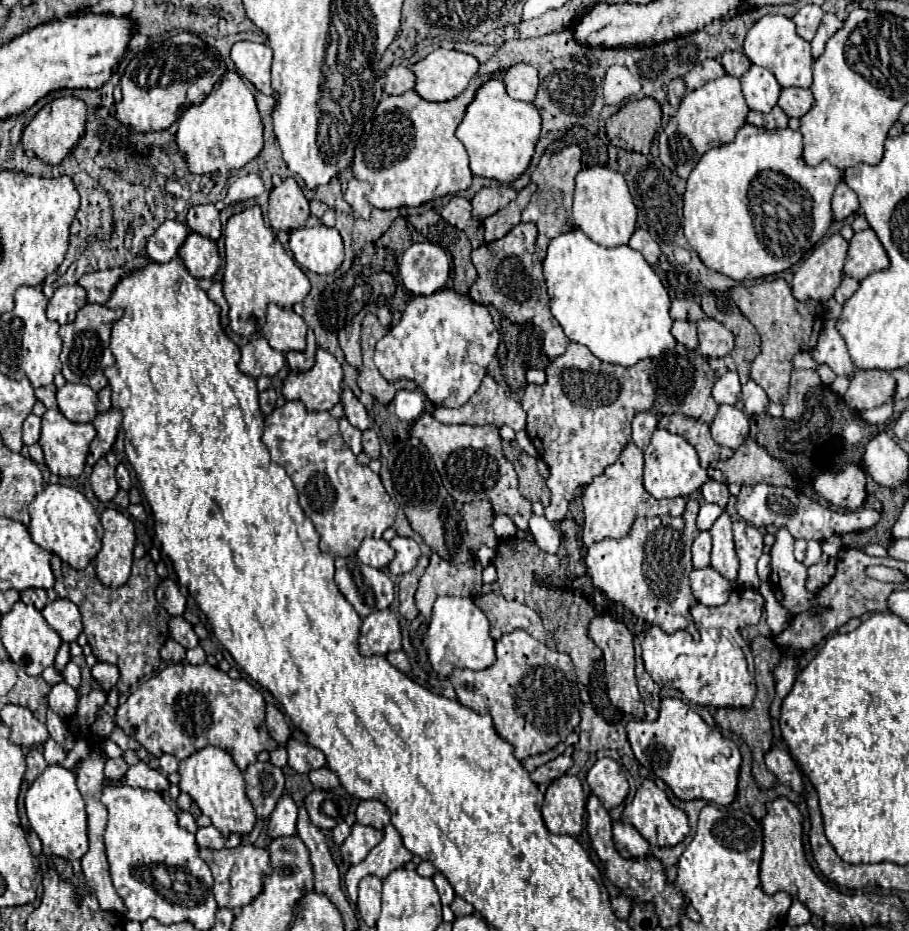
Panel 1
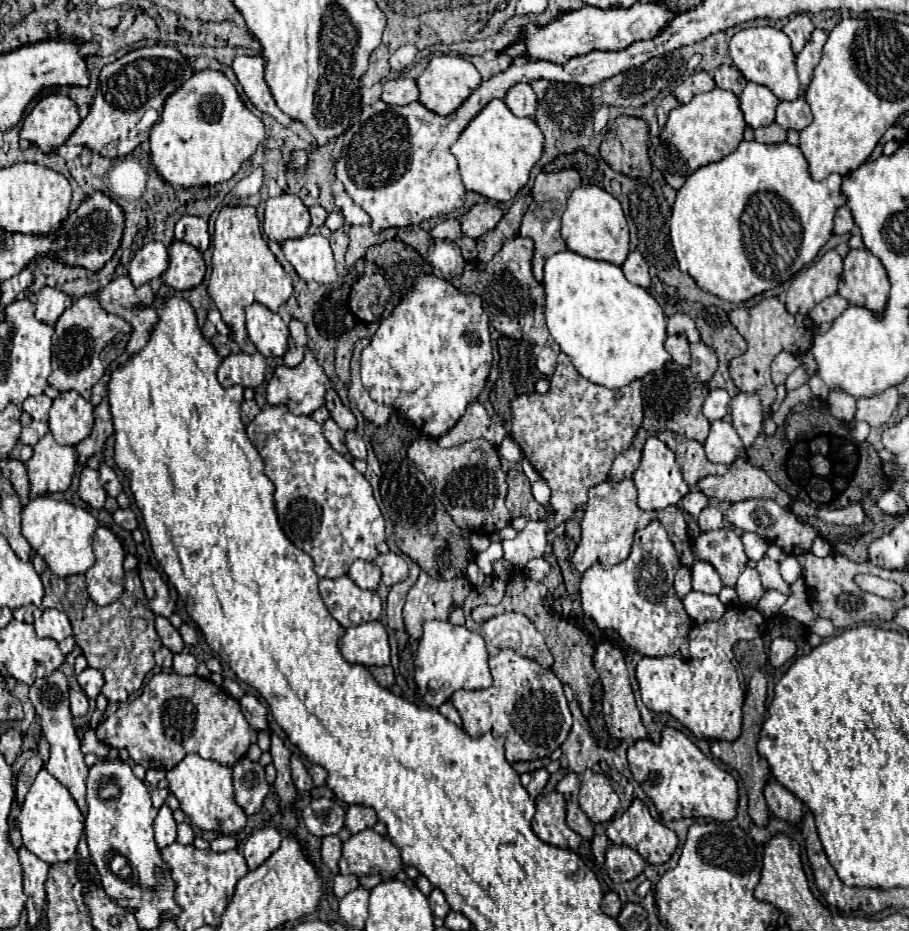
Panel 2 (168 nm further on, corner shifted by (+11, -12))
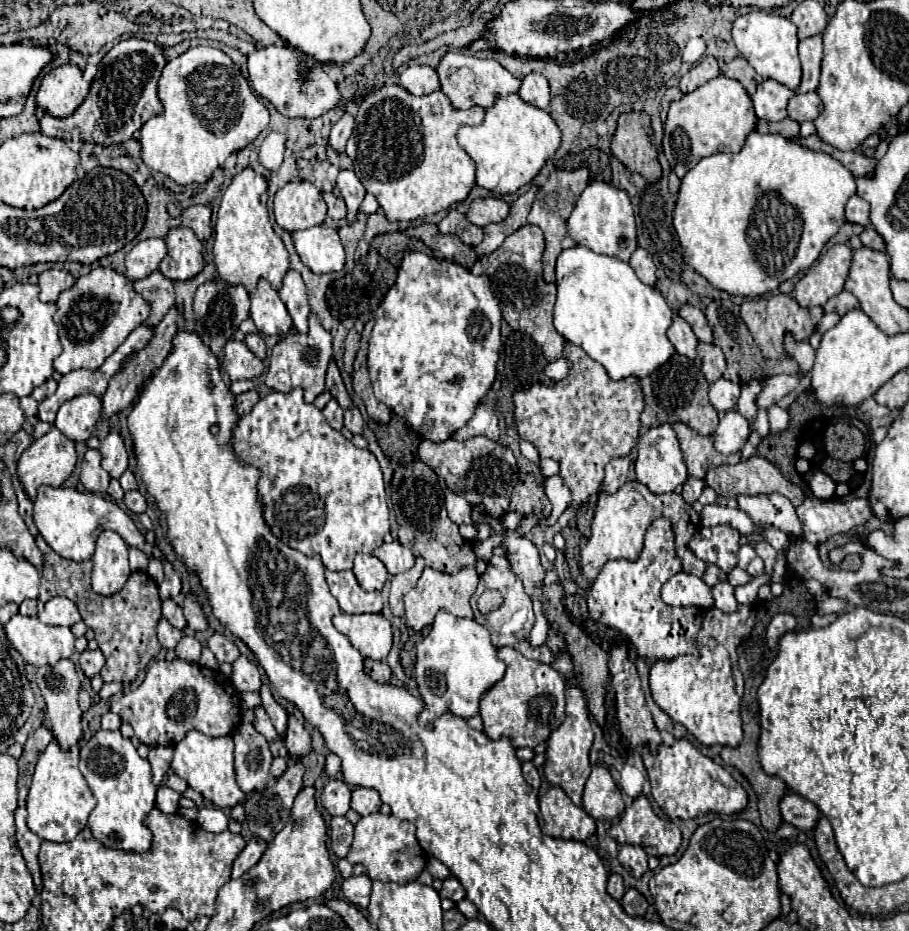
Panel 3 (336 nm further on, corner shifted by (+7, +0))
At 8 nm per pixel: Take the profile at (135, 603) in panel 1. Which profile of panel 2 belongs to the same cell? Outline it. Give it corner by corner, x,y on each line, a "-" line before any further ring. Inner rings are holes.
44,569
40,573
40,579
44,583
46,595
44,595
44,605
60,609
68,615
72,629
74,629
74,639
76,645
82,649
86,661
90,667
98,669
104,675
104,687
102,693
110,703
124,703
132,693
136,693
144,677
152,671
154,667
154,651
156,647
160,649
162,643
154,631
154,615
146,607
146,595
142,589
140,573
138,569
126,571
124,577
124,593
120,599
116,599
110,605
96,605
86,593
86,583
84,575
70,575
70,577
56,577
50,569

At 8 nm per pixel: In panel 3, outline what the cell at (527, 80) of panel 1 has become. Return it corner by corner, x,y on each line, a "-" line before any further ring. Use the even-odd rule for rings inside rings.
542,73
526,75
522,79
522,87
520,87
518,95
526,103
536,105
540,109
548,109
550,107
550,87
548,87
548,79

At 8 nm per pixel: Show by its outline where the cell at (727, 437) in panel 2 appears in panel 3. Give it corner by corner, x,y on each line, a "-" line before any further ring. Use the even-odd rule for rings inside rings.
730,409
720,417
720,425
714,433
714,447
724,455
736,453
748,441
748,435
750,435
748,419
744,419
736,409

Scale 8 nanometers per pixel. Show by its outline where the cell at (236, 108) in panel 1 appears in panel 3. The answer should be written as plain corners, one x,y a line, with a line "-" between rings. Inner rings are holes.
202,45
190,47
176,59
170,59
160,75
158,99
164,107
164,113
150,117
142,125
138,139
142,147
140,157
150,169
168,175
178,185
206,183
230,153
240,151
248,143
252,143
258,137
258,133
268,127
270,121
266,105
252,93
240,69
232,63
232,59
224,51
214,47
202,47

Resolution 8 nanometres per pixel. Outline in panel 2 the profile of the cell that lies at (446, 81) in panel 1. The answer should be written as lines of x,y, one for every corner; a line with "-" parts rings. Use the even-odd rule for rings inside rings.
440,55
430,59
430,63
426,65
426,69
422,71
422,75
416,79
418,89
420,89
420,97
418,101
428,107
430,111
438,113
438,115
450,115
452,111
456,111
462,101
480,85
480,73
476,71
476,67
462,59
462,57
450,57
450,55

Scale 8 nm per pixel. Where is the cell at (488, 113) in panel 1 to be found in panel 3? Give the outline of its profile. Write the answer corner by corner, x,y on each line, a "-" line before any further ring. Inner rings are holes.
508,95
496,99
486,111
482,125
462,127
458,131
458,143
476,161
476,185
498,195
510,195
530,183
556,153
562,143
562,131
548,111
524,103
518,95

